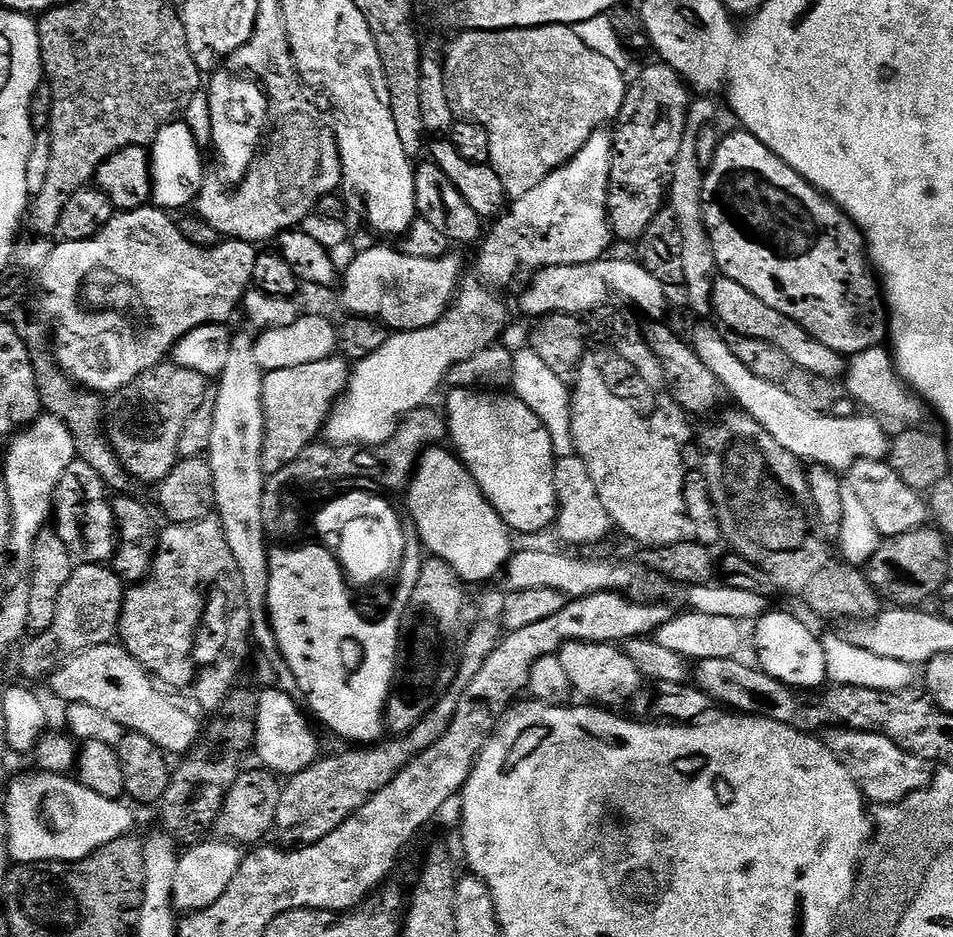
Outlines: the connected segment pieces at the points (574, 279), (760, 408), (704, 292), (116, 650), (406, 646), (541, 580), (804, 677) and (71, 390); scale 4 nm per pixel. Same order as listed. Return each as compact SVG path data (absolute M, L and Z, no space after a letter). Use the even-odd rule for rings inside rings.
M601 258L589 264L563 264L562 266L550 266L549 268L540 269L529 279L532 281L529 282L528 289L520 296L521 310L528 316L536 316L535 318L551 316L554 312L583 317L596 308L605 307L609 302L619 302L624 306L637 304L646 315L652 316L648 318L663 317L660 315L668 308L668 296L664 293L667 292L665 285L661 284L658 278L654 278L654 274L635 259L632 259L633 261L608 259Z
M700 328L696 332L694 347L698 358L706 362L706 367L714 373L714 378L722 382L725 393L736 399L735 407L745 412L754 422L758 422L769 432L785 450L790 450L801 462L809 465L825 464L837 474L847 473L859 460L884 460L890 447L889 433L884 433L885 425L868 414L848 416L843 420L837 414L815 412L802 402L795 400L783 384L766 382L758 374L750 374L750 369L734 358L728 340L720 337L712 328Z
M685 142L678 162L674 165L670 189L670 210L682 230L682 274L683 287L688 288L688 300L698 315L704 316L713 311L712 288L718 279L716 255L708 227L704 221L704 174L705 168L696 157L696 145Z
M119 643L94 646L81 656L68 660L61 668L51 673L52 688L56 696L64 700L65 705L89 704L102 710L102 714L110 714L114 722L118 722L128 732L146 734L165 753L180 752L188 754L193 751L192 743L196 740L196 728L188 724L188 712L184 708L176 708L176 704L168 696L159 692L154 685L153 677L144 665L139 664L128 653L127 648Z
M428 558L421 563L418 586L408 603L402 625L398 664L403 675L399 677L399 687L389 695L386 705L386 728L393 737L412 732L431 710L433 701L441 700L453 691L468 635L478 623L476 604L468 592L471 592L469 585L446 562ZM428 687L432 687L433 701L428 700Z
M528 548L525 552L517 551L513 555L512 559L508 561L506 565L506 576L508 572L508 586L506 586L508 592L517 592L518 590L542 590L543 588L556 589L563 593L564 596L569 598L575 598L577 596L589 596L595 592L618 592L621 594L627 593L629 590L627 588L632 588L636 583L639 582L640 576L631 568L628 564L615 564L612 560L579 560L576 556L563 556L560 552L539 552L536 548Z
M769 610L755 621L756 656L766 674L797 690L820 690L828 680L826 653L819 635L812 633L802 621L788 612Z
M55 351L32 352L34 374L37 375L37 390L41 395L41 406L47 415L58 418L70 430L70 434L76 443L76 454L84 460L103 478L113 493L120 494L130 484L128 471L122 466L118 454L113 450L105 432L106 428L106 404L97 393L89 392L80 387L76 381L70 379L60 368L56 360Z

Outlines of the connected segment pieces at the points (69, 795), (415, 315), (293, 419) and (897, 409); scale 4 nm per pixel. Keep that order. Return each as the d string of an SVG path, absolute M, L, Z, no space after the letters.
M35 770L29 776L20 776L9 783L4 796L4 816L8 830L8 855L20 864L48 864L51 860L79 862L94 854L102 846L129 835L132 828L132 812L123 799L111 800L94 794L79 779L68 774Z
M368 248L343 269L344 304L353 316L368 316L389 330L409 332L437 324L452 307L462 283L460 260L455 254L438 258L414 258L402 250Z
M333 354L322 362L306 362L306 366L286 366L286 370L267 373L262 386L265 412L264 471L275 474L298 454L317 443L324 426L332 416L337 400L348 391L350 364L343 356Z
M887 347L871 348L851 357L847 361L842 384L848 387L849 394L864 407L861 409L867 410L881 421L893 420L894 423L900 424L896 426L920 426L925 423L923 421L925 401L905 384L896 368L893 353Z

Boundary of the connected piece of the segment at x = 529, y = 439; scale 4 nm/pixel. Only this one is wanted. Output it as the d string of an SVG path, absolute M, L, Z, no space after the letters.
M452 388L449 393L446 419L448 422L448 435L450 437L451 447L454 449L456 455L459 456L460 461L467 466L468 473L478 482L478 486L482 490L482 494L485 498L492 503L494 510L500 513L501 518L504 519L505 524L508 525L513 533L540 532L543 528L551 529L556 523L556 483L554 482L554 474L556 473L556 461L558 457L554 454L554 450L552 449L550 434L546 430L546 426L542 426L538 414L534 414L534 410L530 410L530 406L526 406L526 402L522 402L519 396L515 394L505 394L500 390Z

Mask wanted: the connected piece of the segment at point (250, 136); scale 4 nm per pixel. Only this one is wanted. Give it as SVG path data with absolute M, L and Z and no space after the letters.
M215 71L209 77L211 79L209 88L208 85L206 88L206 96L208 92L208 112L210 114L210 134L220 162L220 168L225 176L223 179L227 183L237 184L241 180L244 180L245 174L248 173L249 167L259 153L264 133L269 123L269 99L264 93L263 87L257 81L250 78L247 78L248 80L238 78L234 74L224 71Z

